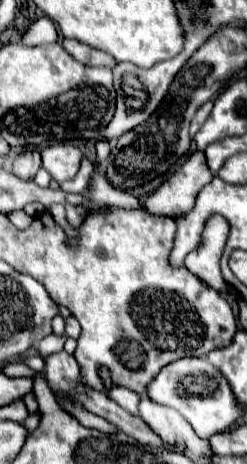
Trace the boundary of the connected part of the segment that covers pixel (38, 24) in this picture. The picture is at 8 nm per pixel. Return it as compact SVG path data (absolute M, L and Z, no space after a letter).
M39 18L35 20L25 36L23 36L23 42L27 46L39 46L39 44L53 44L57 40L57 30L55 30L55 24L49 20L49 18Z

